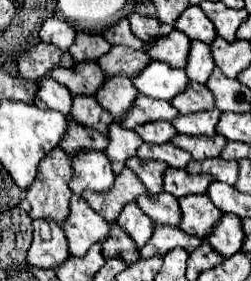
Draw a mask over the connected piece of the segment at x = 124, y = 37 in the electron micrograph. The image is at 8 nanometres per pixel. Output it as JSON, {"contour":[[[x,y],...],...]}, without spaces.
{"contour":[[[126,17],[120,19],[116,25],[108,27],[102,35],[110,45],[126,45],[130,49],[142,49],[142,43],[138,43],[138,39],[134,39],[134,35],[130,31],[130,23]]]}

